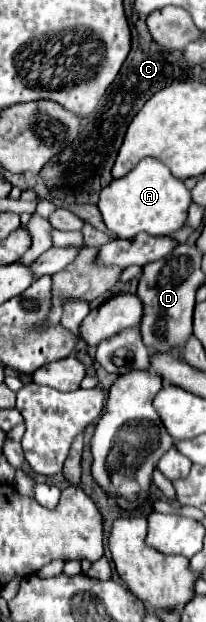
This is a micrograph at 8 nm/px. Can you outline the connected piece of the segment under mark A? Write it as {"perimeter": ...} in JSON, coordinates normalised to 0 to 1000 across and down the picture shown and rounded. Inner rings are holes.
{"perimeter":[[[767,254],[680,257],[631,280],[544,289],[485,309],[476,322],[515,367],[573,383],[650,383],[680,373],[709,373],[728,379],[825,379],[893,363],[913,331],[922,305],[893,299],[893,289],[854,286],[825,270]]]}

